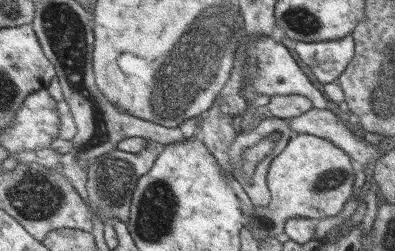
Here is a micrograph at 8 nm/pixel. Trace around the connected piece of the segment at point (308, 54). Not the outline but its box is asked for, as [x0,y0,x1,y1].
[295,35,353,84]

